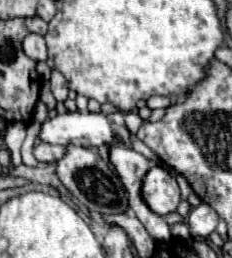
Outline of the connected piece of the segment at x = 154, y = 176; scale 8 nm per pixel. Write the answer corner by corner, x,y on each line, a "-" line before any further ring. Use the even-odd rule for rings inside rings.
151,166
147,178
143,180
143,200
147,202
147,206
151,206
151,210
163,216
177,210
181,192
177,180
167,168

